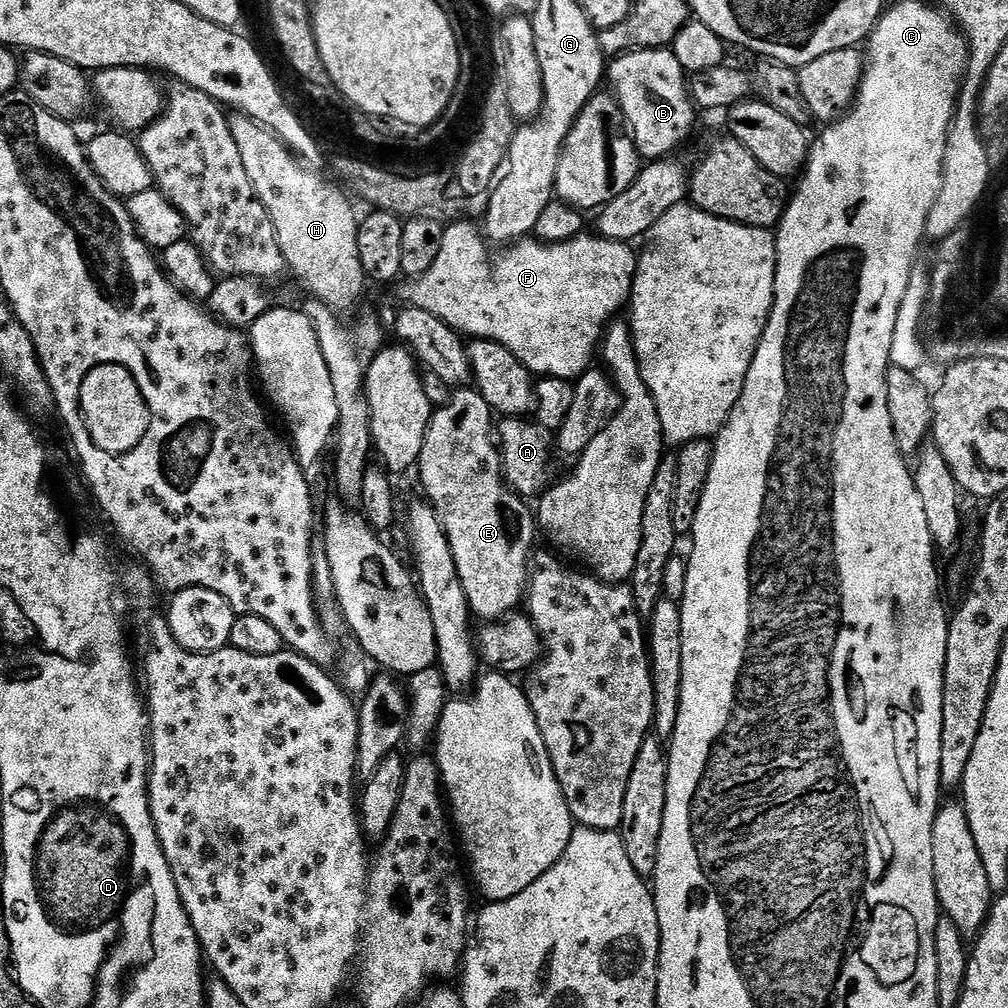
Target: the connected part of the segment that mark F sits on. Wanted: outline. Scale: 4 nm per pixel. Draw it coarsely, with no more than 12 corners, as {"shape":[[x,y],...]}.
{"shape":[[449,223],[411,307],[537,377],[593,367],[637,253],[581,234],[493,262]]}

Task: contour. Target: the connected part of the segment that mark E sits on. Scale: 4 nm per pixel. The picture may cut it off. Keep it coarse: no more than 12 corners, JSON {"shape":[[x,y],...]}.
{"shape":[[475,387],[418,461],[473,617],[526,596],[538,520]]}

